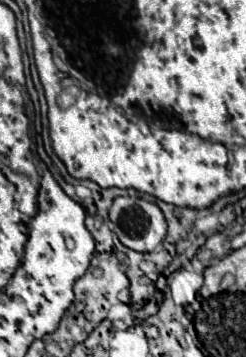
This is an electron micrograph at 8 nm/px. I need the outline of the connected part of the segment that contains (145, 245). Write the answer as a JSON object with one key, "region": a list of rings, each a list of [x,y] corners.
{"region":[[[115,198],[109,210],[109,220],[121,244],[135,252],[153,252],[167,236],[163,212],[143,198]]]}

